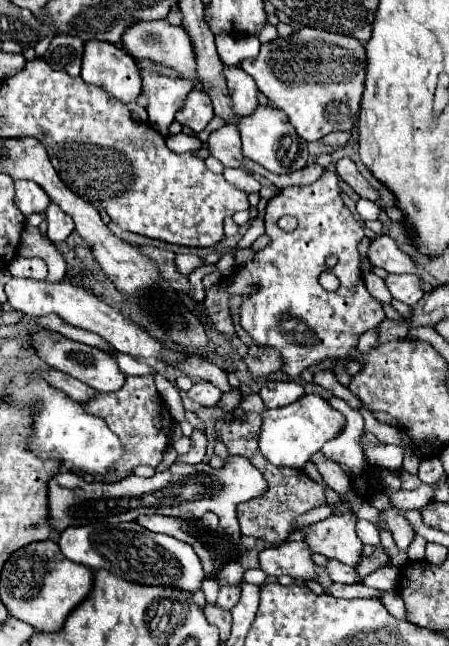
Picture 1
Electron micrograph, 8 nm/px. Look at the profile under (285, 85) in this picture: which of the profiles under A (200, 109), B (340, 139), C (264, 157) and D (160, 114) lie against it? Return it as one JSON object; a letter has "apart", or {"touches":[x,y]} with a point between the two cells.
{"A":"apart","B":{"touches":[334,132]},"C":{"touches":[289,121]},"D":"apart"}

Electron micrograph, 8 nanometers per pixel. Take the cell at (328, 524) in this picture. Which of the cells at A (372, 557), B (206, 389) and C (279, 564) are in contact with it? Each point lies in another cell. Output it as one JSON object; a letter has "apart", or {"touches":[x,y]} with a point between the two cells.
{"A":{"touches":[359,556]},"B":"apart","C":{"touches":[307,546]}}

